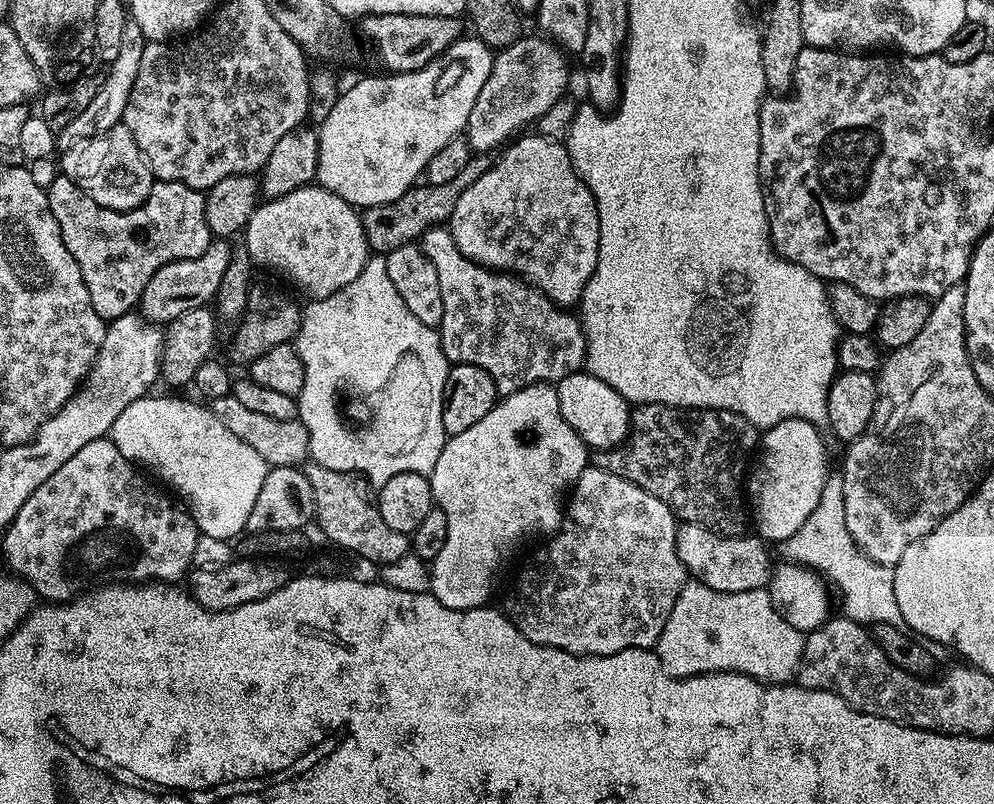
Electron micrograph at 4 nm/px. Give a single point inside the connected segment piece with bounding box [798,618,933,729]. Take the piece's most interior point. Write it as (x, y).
(845, 658)

